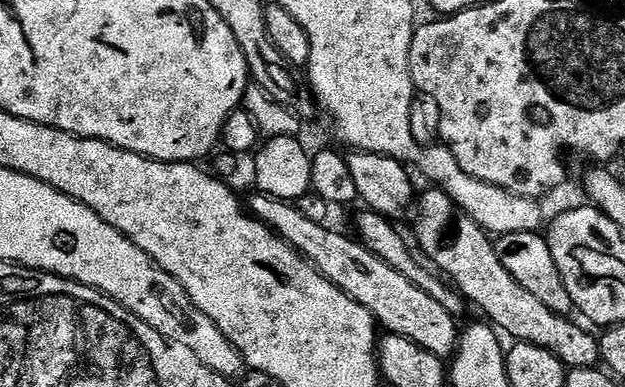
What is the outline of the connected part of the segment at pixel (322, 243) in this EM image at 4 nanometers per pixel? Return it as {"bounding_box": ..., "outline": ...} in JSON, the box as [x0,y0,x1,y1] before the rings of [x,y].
{"bounding_box":[248,194,460,358],"outline":[[[254,194],[248,208],[262,223],[266,224],[282,240],[289,242],[301,256],[305,256],[317,268],[318,273],[328,282],[332,282],[348,298],[360,302],[364,310],[374,315],[375,321],[387,333],[403,336],[416,346],[428,350],[432,354],[443,358],[453,357],[460,339],[459,321],[436,298],[424,294],[420,286],[416,286],[404,274],[392,270],[388,262],[376,258],[357,239],[349,240],[338,232],[329,232],[326,224],[311,222],[304,218],[300,210],[293,203],[277,200],[271,196]]]}

